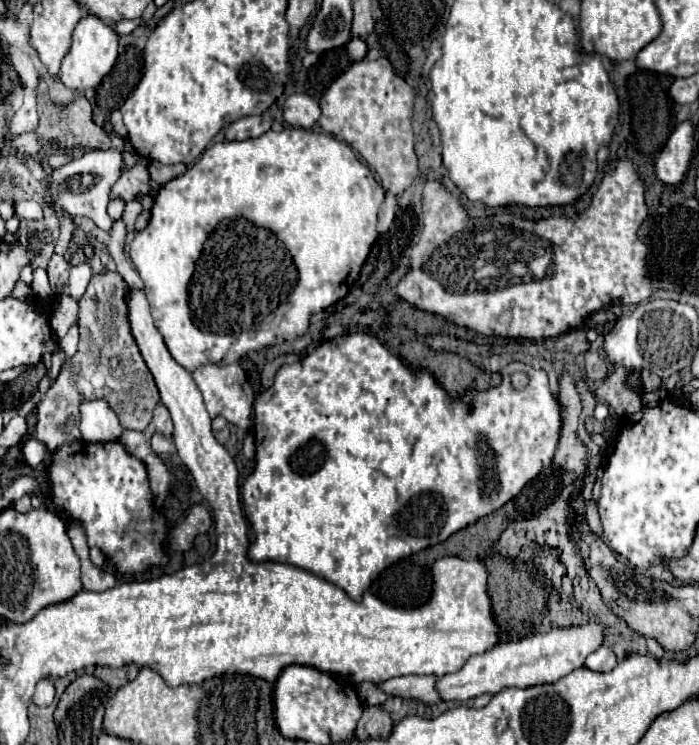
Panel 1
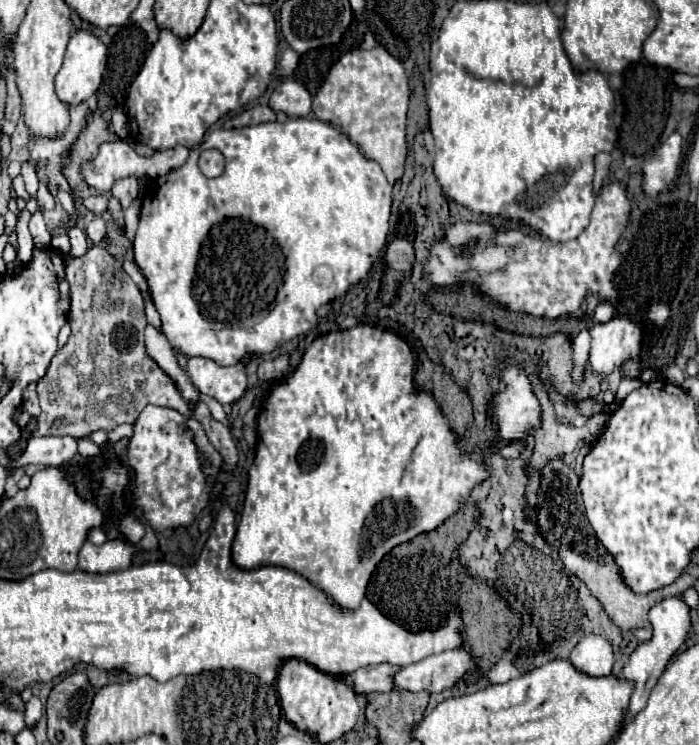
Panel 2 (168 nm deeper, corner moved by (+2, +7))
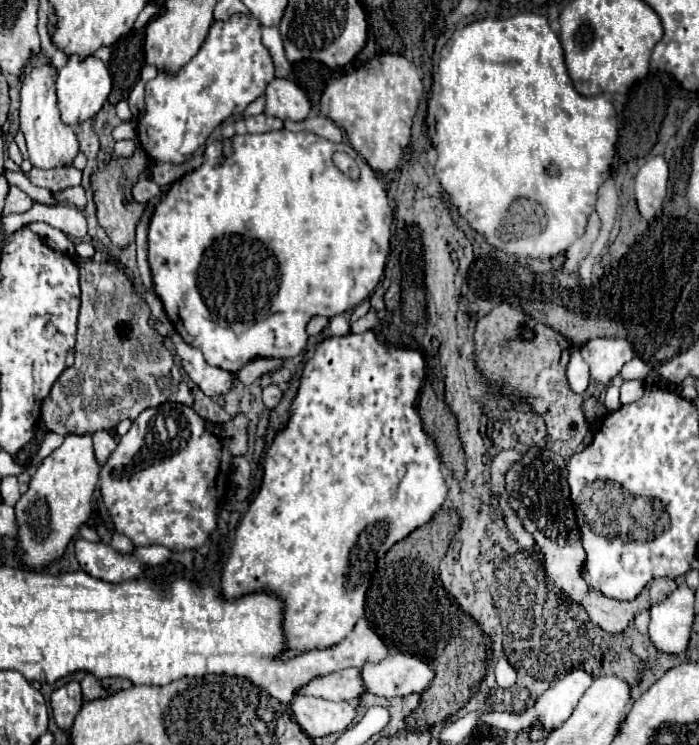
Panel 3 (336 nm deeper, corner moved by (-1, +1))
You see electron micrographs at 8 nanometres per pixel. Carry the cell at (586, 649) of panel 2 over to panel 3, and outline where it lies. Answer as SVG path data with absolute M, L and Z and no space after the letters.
M582 668L568 672L560 682L548 688L532 708L524 712L526 726L532 722L542 722L546 728L560 728L576 708L580 696L592 686L594 674Z

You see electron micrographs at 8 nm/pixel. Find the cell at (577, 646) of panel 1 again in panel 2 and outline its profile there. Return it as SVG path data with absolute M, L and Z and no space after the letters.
M445 650L441 654L425 656L415 664L403 666L393 676L393 686L407 692L443 692L445 688L455 686L463 674L467 674L467 670L475 670L475 662L467 650Z

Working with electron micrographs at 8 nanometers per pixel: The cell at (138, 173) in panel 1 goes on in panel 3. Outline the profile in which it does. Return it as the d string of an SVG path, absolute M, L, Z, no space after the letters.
M142 176L130 190L130 200L132 202L148 202L160 194L160 186L150 178Z

